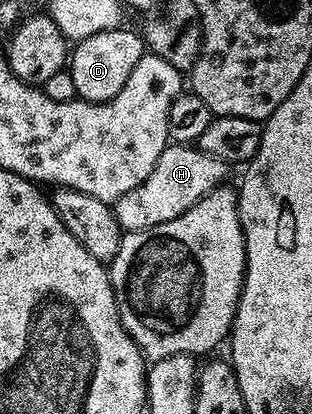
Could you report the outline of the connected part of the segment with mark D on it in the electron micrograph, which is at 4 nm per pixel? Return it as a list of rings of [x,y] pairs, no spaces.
[[[128,28],[108,30],[72,47],[67,69],[71,80],[75,80],[75,92],[83,102],[109,102],[121,91],[123,84],[135,72],[135,64],[147,53],[144,37]]]

